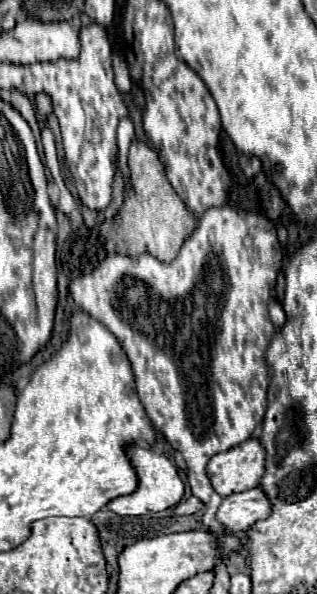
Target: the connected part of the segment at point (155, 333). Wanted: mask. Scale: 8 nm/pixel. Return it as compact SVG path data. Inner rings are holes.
M224 205L210 207L198 219L194 233L184 241L172 263L160 263L148 253L134 259L128 255L108 255L90 275L82 275L68 285L74 303L102 321L122 343L132 363L136 389L148 417L166 441L184 455L192 493L206 505L196 513L196 519L216 533L224 533L216 521L222 497L212 489L206 463L216 453L246 441L266 413L270 375L266 349L276 333L268 317L268 299L276 285L280 263L282 249L276 239L276 223L264 213L248 213Z

